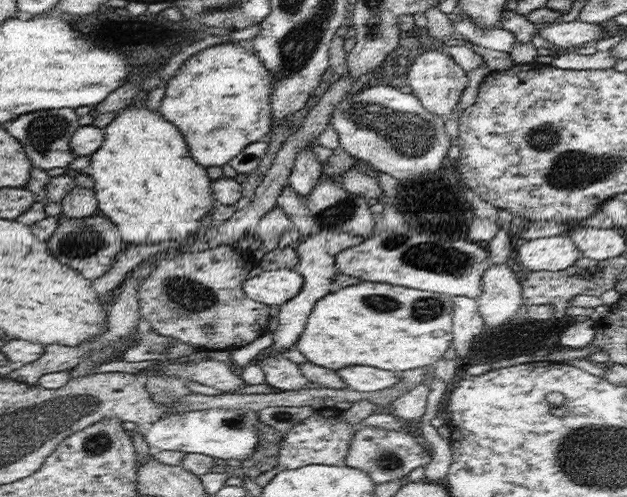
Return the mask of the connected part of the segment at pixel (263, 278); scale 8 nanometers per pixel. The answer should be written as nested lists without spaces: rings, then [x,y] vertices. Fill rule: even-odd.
[[[294,268],[256,271],[244,283],[243,290],[250,299],[267,305],[284,304],[301,291],[304,280]]]

